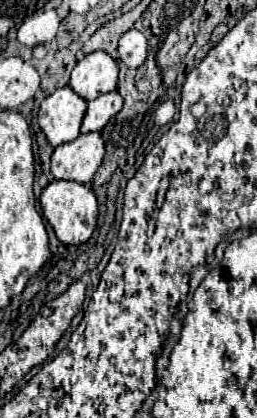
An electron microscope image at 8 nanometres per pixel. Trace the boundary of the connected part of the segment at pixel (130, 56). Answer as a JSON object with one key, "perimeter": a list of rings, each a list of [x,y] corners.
{"perimeter":[[[131,28],[119,38],[117,52],[119,52],[119,60],[127,68],[139,68],[147,56],[147,38],[139,30]]]}

